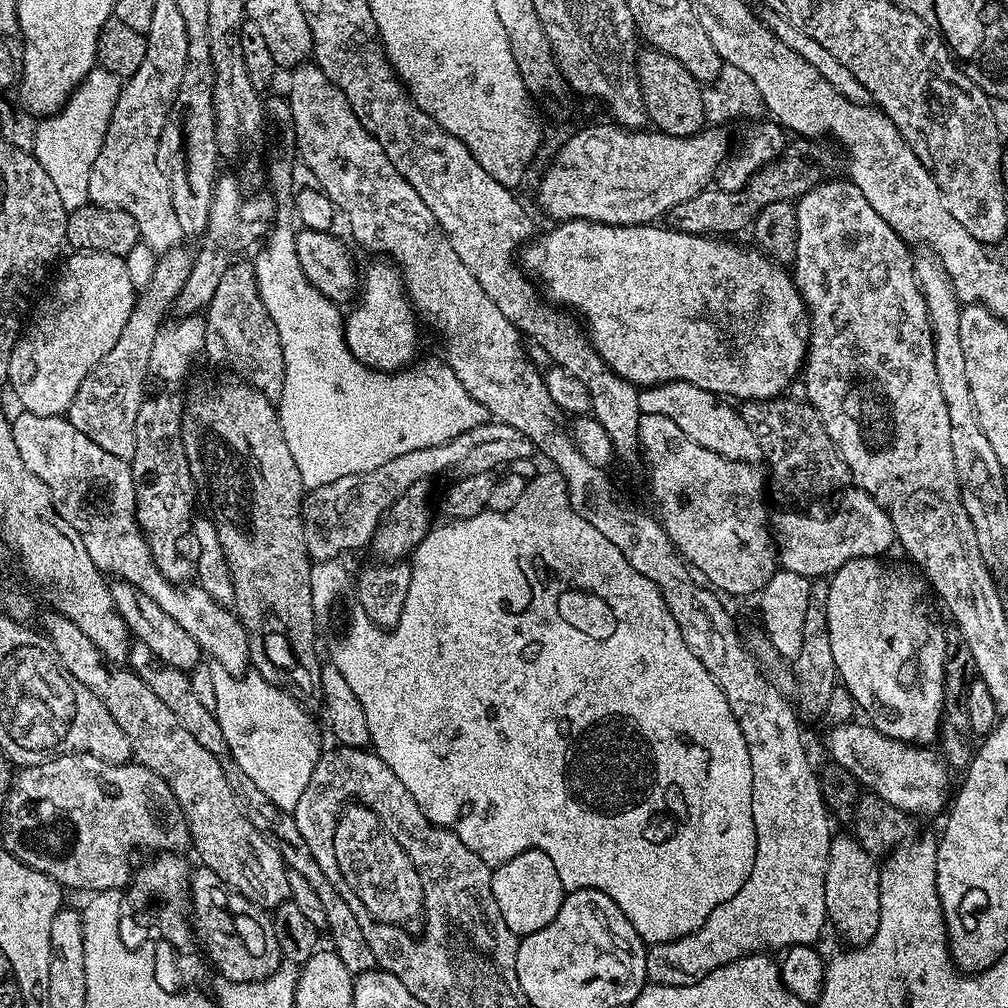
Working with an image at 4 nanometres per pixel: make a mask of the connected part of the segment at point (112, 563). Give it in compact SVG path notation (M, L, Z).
M17 411L15 420L11 421L14 443L18 446L18 454L22 454L22 462L26 462L26 470L38 478L50 490L50 498L62 518L78 530L82 538L82 546L86 546L86 554L94 562L94 566L101 572L116 580L124 580L130 586L134 586L146 594L153 602L158 602L194 642L198 642L201 653L205 657L217 660L233 673L242 677L249 671L250 657L248 654L248 632L244 628L239 616L231 607L224 607L199 586L181 586L172 583L158 570L152 555L148 553L148 540L144 531L140 529L140 523L136 520L136 495L134 494L134 478L132 466L129 461L122 458L114 458L107 450L102 450L98 442L90 442L82 430L74 430L74 426L64 416L43 416L42 414L30 414L29 412Z

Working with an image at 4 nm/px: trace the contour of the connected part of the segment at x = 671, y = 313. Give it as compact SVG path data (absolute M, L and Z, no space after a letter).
M565 220L552 227L556 228L550 229L541 238L540 248L536 242L532 242L523 249L523 267L529 273L540 271L539 283L541 285L544 283L548 287L549 294L560 303L557 305L567 306L573 313L581 312L582 315L588 316L586 335L596 347L596 352L608 363L608 367L613 372L617 372L621 378L635 385L637 389L653 388L656 384L669 384L672 380L681 380L690 382L694 386L702 386L702 390L710 390L721 398L731 398L736 402L771 400L787 393L784 391L791 386L792 379L795 376L797 379L801 375L808 354L808 336L805 329L804 332L800 329L799 322L792 320L794 276L787 267L777 264L772 257L764 255L759 248L755 246L743 248L740 244L727 244L724 241L727 239L724 238L673 232L667 226L656 228L660 226L652 224L616 226L615 224L595 224L589 220Z

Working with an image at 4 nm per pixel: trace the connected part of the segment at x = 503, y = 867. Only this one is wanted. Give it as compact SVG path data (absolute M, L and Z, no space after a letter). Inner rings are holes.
M531 848L510 858L510 862L495 865L492 868L492 889L494 902L498 902L498 910L502 910L506 926L517 938L529 936L550 926L558 910L562 910L566 895L554 862L550 862L548 855L537 848Z

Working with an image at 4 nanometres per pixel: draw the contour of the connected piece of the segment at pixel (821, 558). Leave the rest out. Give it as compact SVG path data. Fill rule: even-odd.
M848 486L840 498L840 509L829 516L799 516L796 512L788 512L777 522L778 564L783 571L809 578L828 578L851 560L863 556L883 557L883 552L897 543L892 519L870 494Z

